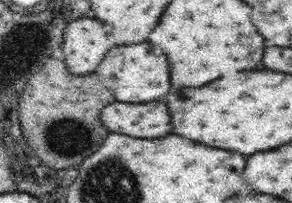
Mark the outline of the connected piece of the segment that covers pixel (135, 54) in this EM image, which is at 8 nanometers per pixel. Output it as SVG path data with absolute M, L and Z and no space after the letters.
M148 42L132 46L116 46L106 56L96 70L106 88L110 88L120 102L150 102L166 98L170 90L170 68L166 54Z

